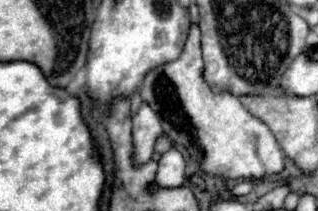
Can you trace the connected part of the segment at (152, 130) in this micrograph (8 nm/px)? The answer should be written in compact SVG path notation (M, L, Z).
M143 102L133 116L133 142L135 142L135 162L143 164L151 160L157 138L163 134L163 126L159 124L159 116L147 102Z

